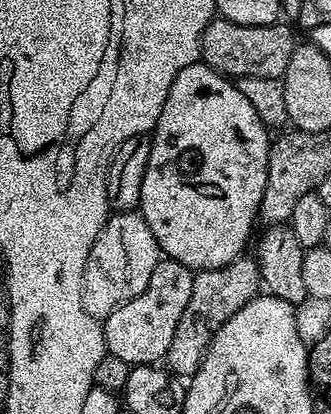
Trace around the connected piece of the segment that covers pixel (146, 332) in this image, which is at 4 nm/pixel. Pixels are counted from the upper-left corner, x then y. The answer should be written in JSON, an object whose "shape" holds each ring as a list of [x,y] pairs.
{"shape":[[[169,258],[162,259],[152,270],[152,278],[144,294],[136,294],[132,302],[124,302],[102,324],[102,333],[106,343],[106,351],[111,356],[135,364],[153,364],[165,361],[166,351],[172,342],[172,334],[176,334],[176,325],[184,315],[184,306],[188,306],[188,298],[192,295],[194,272],[180,262]]]}

